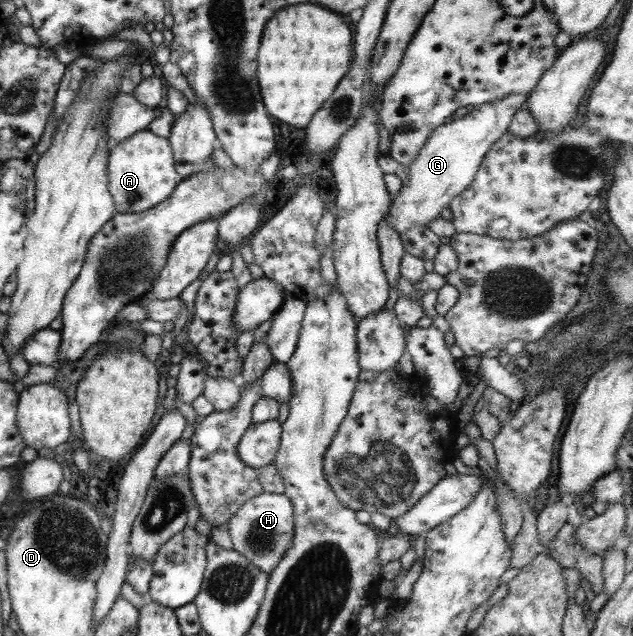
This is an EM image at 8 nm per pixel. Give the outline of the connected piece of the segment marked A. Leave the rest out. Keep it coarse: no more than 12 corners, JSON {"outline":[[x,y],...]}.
{"outline":[[137,131],[109,151],[114,213],[140,213],[180,178],[169,141]]}

